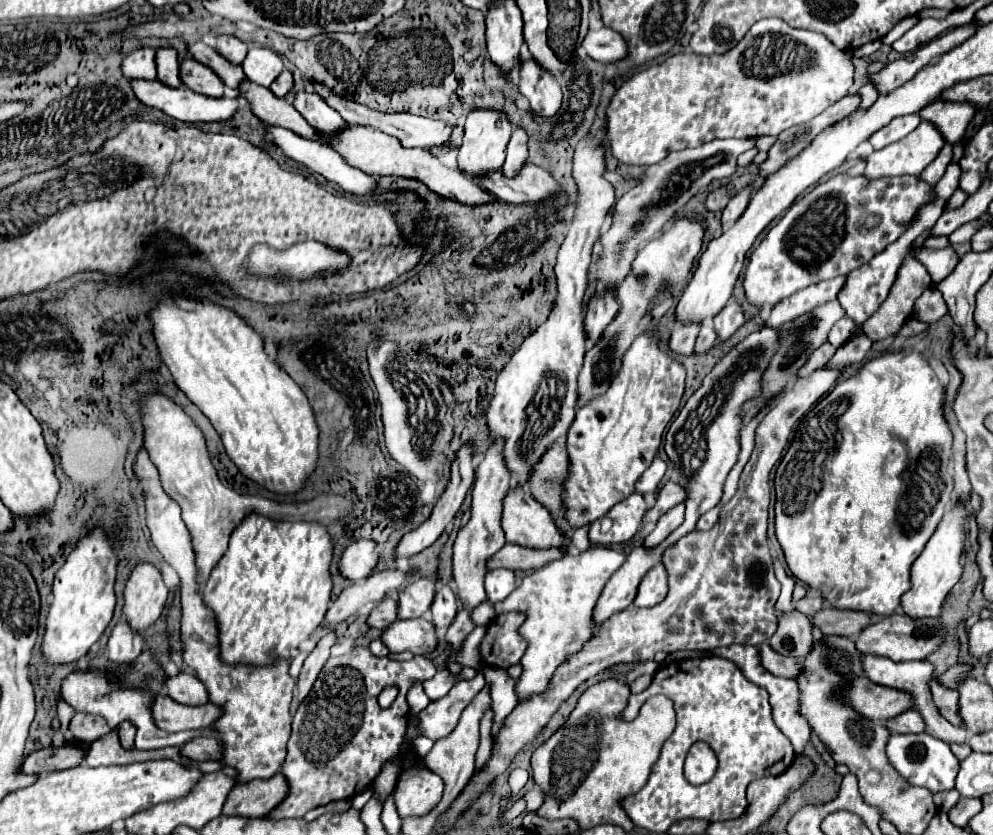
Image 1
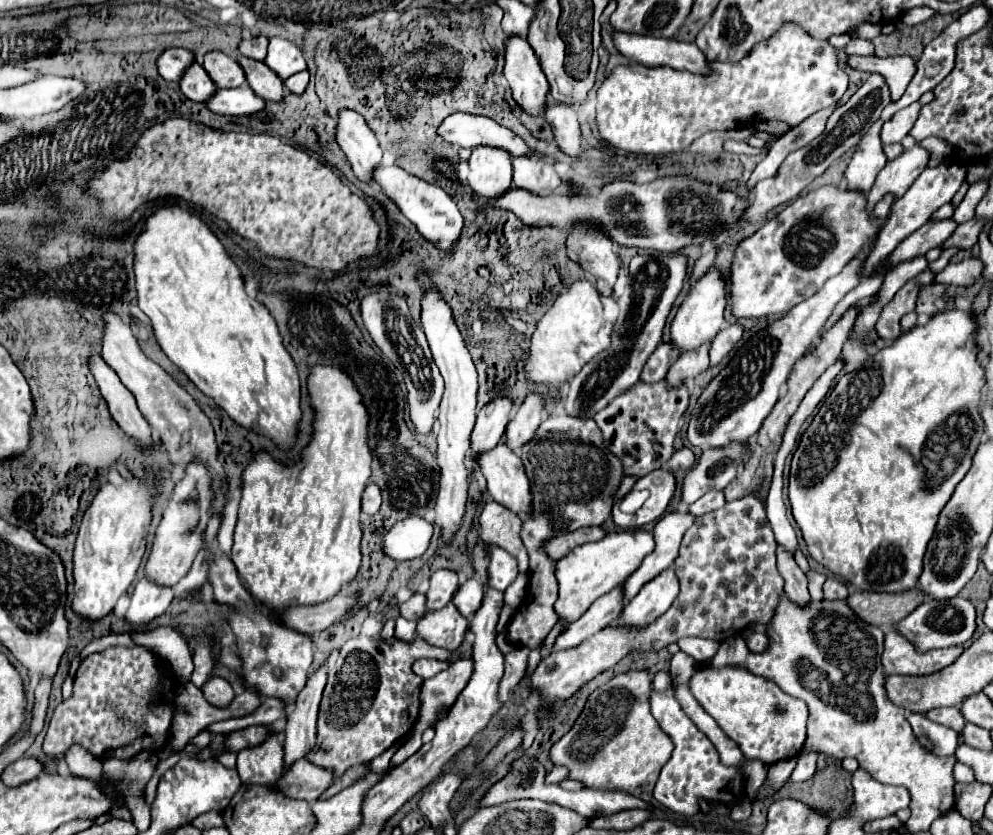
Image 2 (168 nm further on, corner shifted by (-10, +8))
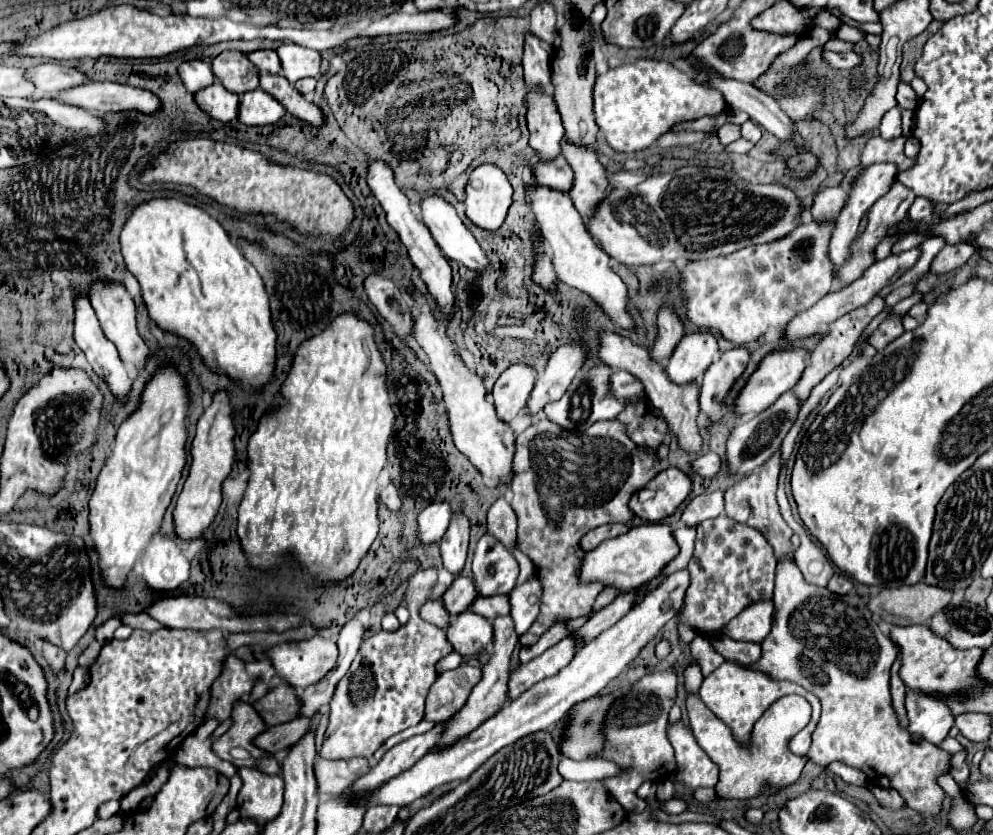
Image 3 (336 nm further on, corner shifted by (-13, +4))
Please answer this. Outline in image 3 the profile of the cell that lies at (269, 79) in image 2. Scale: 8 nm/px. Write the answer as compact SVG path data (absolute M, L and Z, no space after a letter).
M260 73L260 87L262 87L266 93L274 95L274 99L280 101L280 103L286 107L286 111L292 113L292 115L296 115L298 119L308 121L308 123L312 123L312 125L316 125L316 127L322 123L322 113L320 113L320 109L318 109L314 103L306 101L284 77Z

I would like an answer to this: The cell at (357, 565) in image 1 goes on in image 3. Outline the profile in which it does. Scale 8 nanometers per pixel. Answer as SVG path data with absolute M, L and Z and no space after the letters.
M446 503L428 505L416 519L418 523L418 541L422 545L432 545L442 539L448 529L450 521L450 507Z

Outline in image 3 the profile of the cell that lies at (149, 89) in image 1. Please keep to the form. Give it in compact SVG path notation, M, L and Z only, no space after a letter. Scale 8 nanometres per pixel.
M262 89L240 95L238 121L244 125L270 125L276 123L284 113L286 109Z

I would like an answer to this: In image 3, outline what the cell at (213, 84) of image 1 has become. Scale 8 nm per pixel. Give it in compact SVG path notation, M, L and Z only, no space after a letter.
M224 51L212 61L216 79L232 93L246 93L258 87L258 71L242 51Z

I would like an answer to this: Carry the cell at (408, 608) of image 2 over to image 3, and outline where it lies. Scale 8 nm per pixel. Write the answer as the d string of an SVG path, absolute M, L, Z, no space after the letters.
M428 601L424 603L424 607L420 607L420 617L440 629L448 627L448 621L450 621L450 615L448 611L444 609L442 601Z

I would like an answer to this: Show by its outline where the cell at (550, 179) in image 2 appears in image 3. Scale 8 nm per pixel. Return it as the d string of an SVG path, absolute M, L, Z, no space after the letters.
M536 185L526 187L528 205L534 213L534 219L540 225L540 231L546 239L546 245L552 251L552 267L556 267L556 275L560 281L564 281L570 287L576 287L584 293L588 293L596 303L602 305L602 309L610 315L612 321L616 321L620 327L630 329L634 323L626 315L626 285L622 279L610 269L608 255L600 249L600 245L588 235L584 227L584 219L580 219L580 213L576 211L570 195L564 195L564 191L552 191L552 187Z

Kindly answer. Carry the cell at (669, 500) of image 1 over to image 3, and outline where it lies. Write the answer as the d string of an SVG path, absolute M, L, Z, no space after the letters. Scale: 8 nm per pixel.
M788 391L772 407L768 407L768 411L762 411L752 419L740 421L730 431L730 435L726 439L726 467L728 467L728 473L730 475L748 475L748 473L756 471L776 451L776 447L780 447L788 429L794 425L796 417L798 417L798 411L800 411L798 401L796 401L794 393Z

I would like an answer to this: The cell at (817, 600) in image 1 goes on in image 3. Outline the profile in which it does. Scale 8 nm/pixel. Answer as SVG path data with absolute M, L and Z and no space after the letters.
M836 573L830 583L828 583L828 589L836 595L848 595L852 591L852 581L848 575L842 575L842 573Z

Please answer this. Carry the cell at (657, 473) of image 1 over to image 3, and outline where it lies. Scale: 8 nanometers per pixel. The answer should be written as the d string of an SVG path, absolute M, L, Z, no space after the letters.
M708 451L708 453L704 453L704 455L700 455L692 461L692 471L696 471L702 477L712 477L712 475L718 473L720 465L722 465L720 457L716 453Z

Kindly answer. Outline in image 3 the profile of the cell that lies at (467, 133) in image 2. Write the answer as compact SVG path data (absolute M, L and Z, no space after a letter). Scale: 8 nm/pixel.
M562 155L548 159L548 163L536 163L536 183L540 185L568 191L572 187L572 177L572 169Z

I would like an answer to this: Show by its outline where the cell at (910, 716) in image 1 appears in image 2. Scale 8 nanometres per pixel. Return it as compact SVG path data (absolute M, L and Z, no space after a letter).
M943 707L943 709L933 709L927 713L929 719L941 723L941 725L947 725L947 727L953 727L957 733L963 731L965 727L965 717L961 715L961 709L959 707Z

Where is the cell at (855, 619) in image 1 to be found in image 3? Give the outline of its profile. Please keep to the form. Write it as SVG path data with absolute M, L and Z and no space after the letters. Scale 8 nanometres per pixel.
M920 581L918 585L882 589L870 597L868 609L874 617L892 625L926 625L936 611L948 605L950 597L950 591Z

